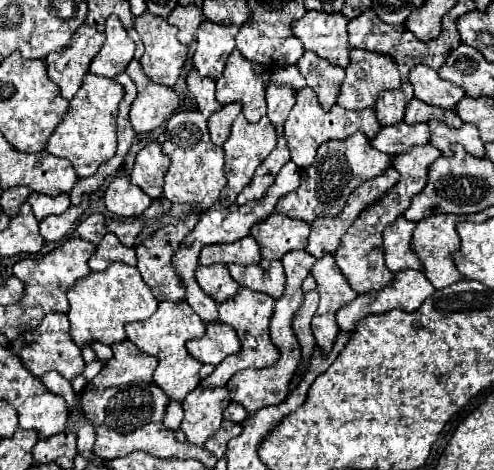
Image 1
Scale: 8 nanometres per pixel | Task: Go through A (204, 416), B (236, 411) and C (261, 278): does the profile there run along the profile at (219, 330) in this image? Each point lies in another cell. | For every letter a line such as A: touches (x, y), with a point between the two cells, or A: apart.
A: apart
B: apart
C: apart

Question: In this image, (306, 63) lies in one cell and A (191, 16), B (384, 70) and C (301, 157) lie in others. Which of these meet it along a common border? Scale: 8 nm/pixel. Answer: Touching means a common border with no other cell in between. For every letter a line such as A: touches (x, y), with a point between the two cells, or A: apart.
A: apart
B: touches (340, 85)
C: touches (318, 100)

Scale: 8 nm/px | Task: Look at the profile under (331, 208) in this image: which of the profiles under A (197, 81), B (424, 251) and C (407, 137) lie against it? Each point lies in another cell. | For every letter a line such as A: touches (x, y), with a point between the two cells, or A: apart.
A: apart
B: apart
C: touches (377, 149)

